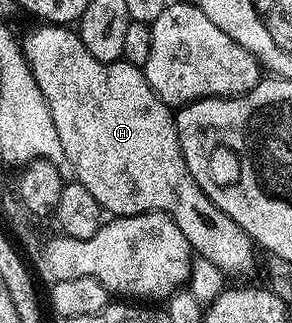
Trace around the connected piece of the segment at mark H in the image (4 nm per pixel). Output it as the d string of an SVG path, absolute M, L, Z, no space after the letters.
M40 25L37 31L23 36L22 46L24 56L32 66L34 81L38 81L38 89L42 89L42 97L48 102L50 117L54 117L54 129L58 129L66 161L74 165L76 182L98 201L101 212L123 217L160 211L169 215L178 229L186 233L186 241L190 241L193 252L210 261L225 276L248 275L255 269L256 244L233 219L218 209L218 205L214 205L214 201L210 201L210 197L206 197L206 193L202 193L198 181L194 181L186 157L182 157L173 108L157 97L141 68L123 61L103 63L90 57L79 34L68 25Z

